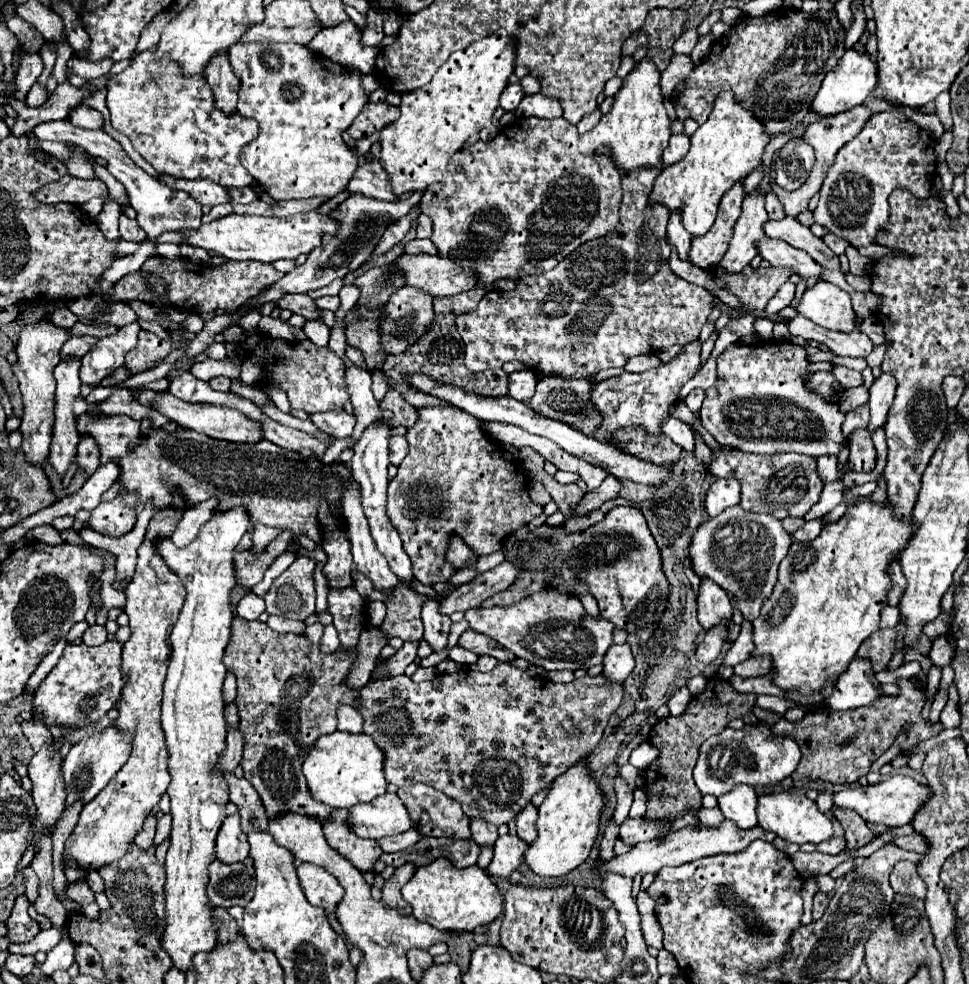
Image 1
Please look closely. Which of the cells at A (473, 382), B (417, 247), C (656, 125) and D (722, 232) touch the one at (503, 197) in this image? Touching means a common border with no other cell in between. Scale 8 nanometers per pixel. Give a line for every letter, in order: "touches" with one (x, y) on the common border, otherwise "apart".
A: touches (482, 287)
B: touches (433, 245)
C: touches (580, 151)
D: apart

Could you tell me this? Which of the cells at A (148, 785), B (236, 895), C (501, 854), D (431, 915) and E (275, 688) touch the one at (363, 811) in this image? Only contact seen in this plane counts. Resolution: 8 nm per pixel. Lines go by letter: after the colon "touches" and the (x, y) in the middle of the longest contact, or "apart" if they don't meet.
A: apart
B: apart
C: apart
D: apart
E: apart

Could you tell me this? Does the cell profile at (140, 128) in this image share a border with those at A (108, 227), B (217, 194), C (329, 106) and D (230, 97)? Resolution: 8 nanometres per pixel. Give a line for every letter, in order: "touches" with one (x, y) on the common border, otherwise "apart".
A: apart
B: touches (193, 179)
C: touches (247, 143)
D: touches (214, 99)

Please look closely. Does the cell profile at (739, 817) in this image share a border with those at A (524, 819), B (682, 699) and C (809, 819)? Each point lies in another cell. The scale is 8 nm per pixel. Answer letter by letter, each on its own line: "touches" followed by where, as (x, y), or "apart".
A: apart
B: apart
C: touches (756, 810)

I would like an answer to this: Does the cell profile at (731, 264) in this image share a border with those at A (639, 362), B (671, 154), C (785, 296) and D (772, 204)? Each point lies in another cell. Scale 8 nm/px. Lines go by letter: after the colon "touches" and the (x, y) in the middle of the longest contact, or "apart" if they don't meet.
A: apart
B: apart
C: apart
D: touches (765, 206)

